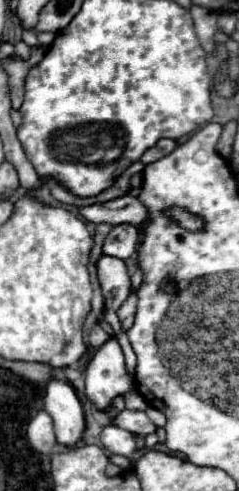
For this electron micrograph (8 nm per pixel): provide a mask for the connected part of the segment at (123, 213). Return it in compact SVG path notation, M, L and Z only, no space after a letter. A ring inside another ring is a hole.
M124 195L116 197L106 203L94 203L80 207L80 213L84 219L92 223L110 223L110 225L136 225L140 227L148 219L148 209L142 205L142 201L134 195Z

